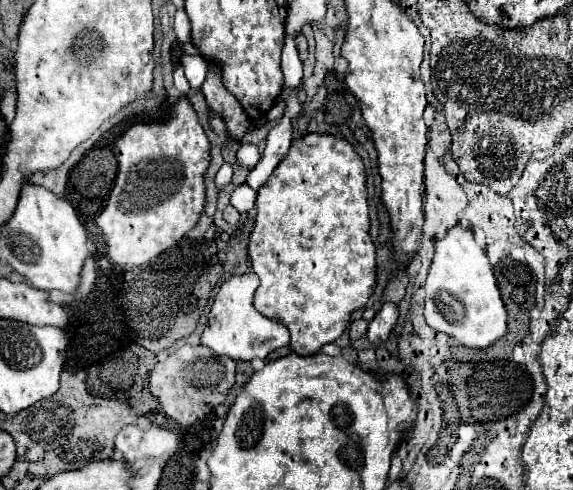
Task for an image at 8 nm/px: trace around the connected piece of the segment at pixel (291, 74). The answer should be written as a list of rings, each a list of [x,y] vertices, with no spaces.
[[[286,36],[282,50],[282,74],[284,74],[284,90],[296,88],[303,78],[303,64],[296,52],[296,42],[292,36]]]

